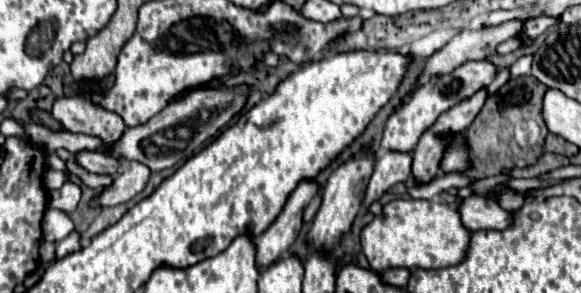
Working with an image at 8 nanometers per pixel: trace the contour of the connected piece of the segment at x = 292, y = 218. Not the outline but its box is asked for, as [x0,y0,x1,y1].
[253,182,317,268]

